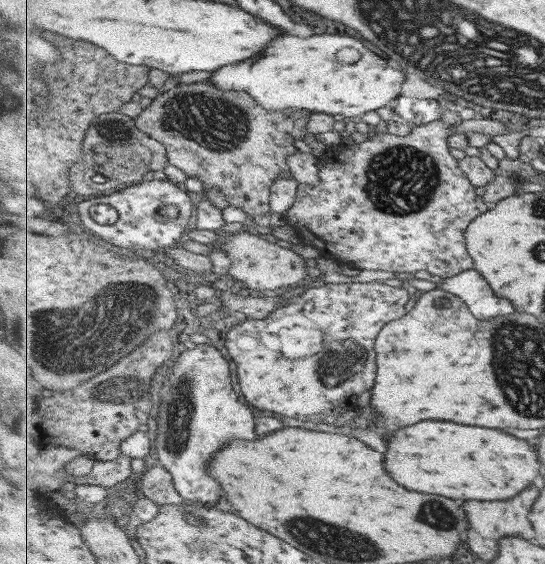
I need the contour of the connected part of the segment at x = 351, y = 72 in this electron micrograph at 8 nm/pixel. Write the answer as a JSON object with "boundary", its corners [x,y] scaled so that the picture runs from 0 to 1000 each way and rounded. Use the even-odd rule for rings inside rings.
{"boundary":[[[517,62],[514,69],[506,69],[506,76],[499,76],[499,83],[492,83],[492,90],[484,90],[484,98],[477,98],[477,105],[466,105],[462,112],[459,112],[459,105],[455,105],[455,112],[440,112],[440,115],[426,115],[426,119],[415,119],[411,126],[393,126],[389,128],[389,137],[387,137],[387,145],[396,152],[402,154],[404,158],[409,160],[422,160],[422,161],[453,161],[459,165],[459,168],[466,168],[466,172],[481,183],[481,186],[486,191],[492,191],[494,195],[525,195],[525,193],[536,193],[539,191],[541,195],[565,195],[571,199],[587,199],[593,202],[602,202],[602,204],[629,204],[635,207],[664,207],[668,200],[675,200],[675,197],[694,197],[694,193],[701,193],[701,190],[708,190],[719,176],[728,176],[738,168],[738,154],[741,154],[741,144],[745,144],[745,129],[741,126],[734,126],[734,122],[727,122],[727,119],[719,119],[716,115],[716,108],[712,105],[701,105],[701,101],[694,101],[690,94],[683,94],[679,87],[672,87],[668,80],[664,80],[664,73],[661,69],[653,69],[653,66],[642,66],[642,62],[576,62],[576,66],[565,66],[565,69],[554,69],[554,66],[539,66],[539,62]],[[642,90],[661,90],[661,105],[653,105],[653,108],[646,108],[646,105],[639,105],[639,101],[650,101],[650,94],[642,94]]]}

